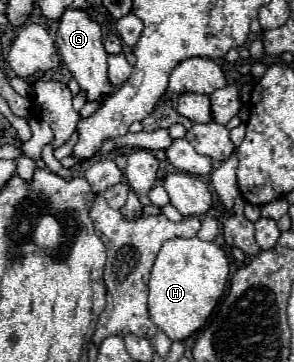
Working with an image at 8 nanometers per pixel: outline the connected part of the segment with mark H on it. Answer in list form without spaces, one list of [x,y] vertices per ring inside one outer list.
[[[172,238],[160,248],[150,272],[148,310],[152,322],[170,338],[184,340],[204,326],[228,282],[230,266],[214,242],[200,238]]]

